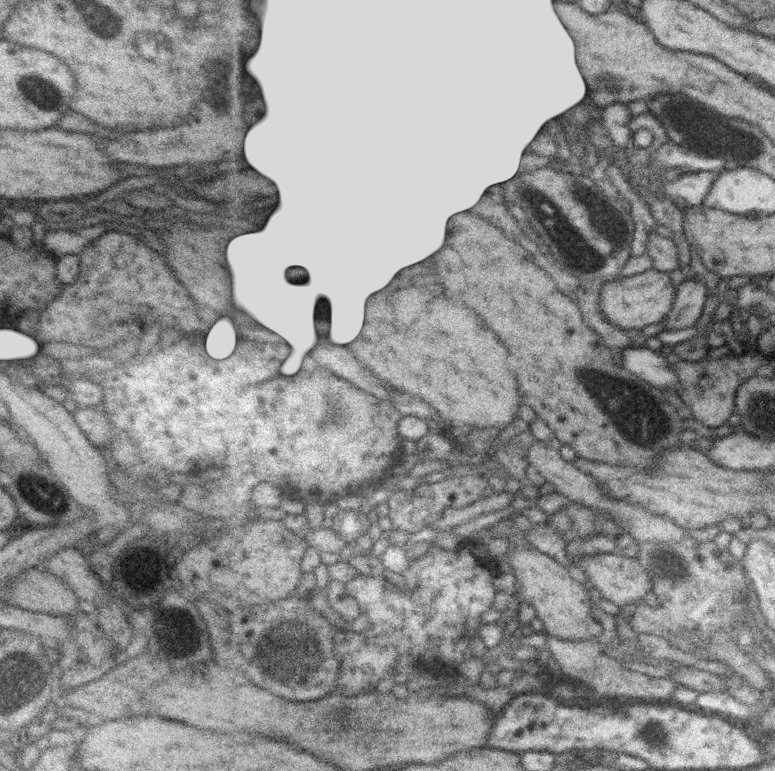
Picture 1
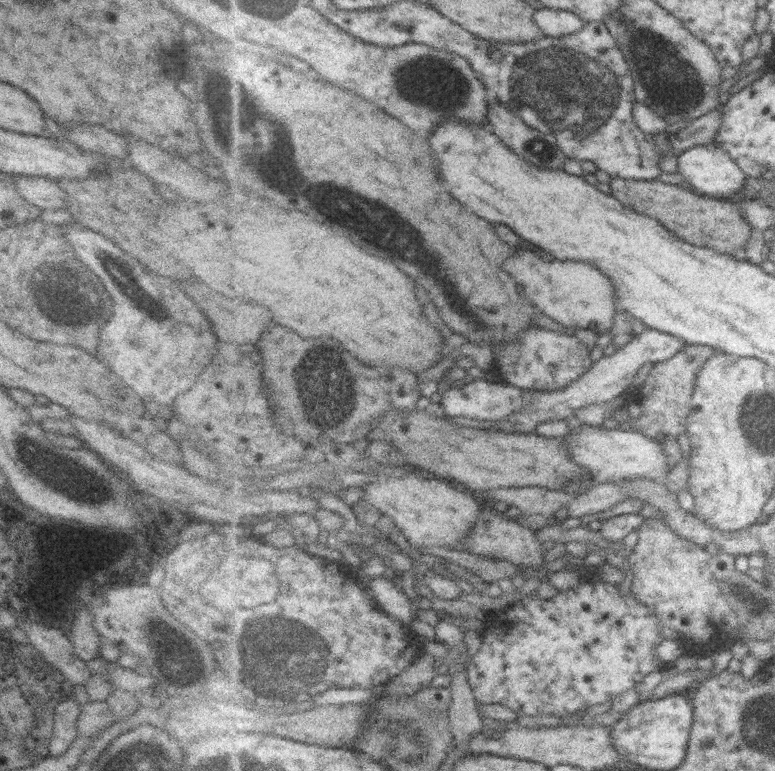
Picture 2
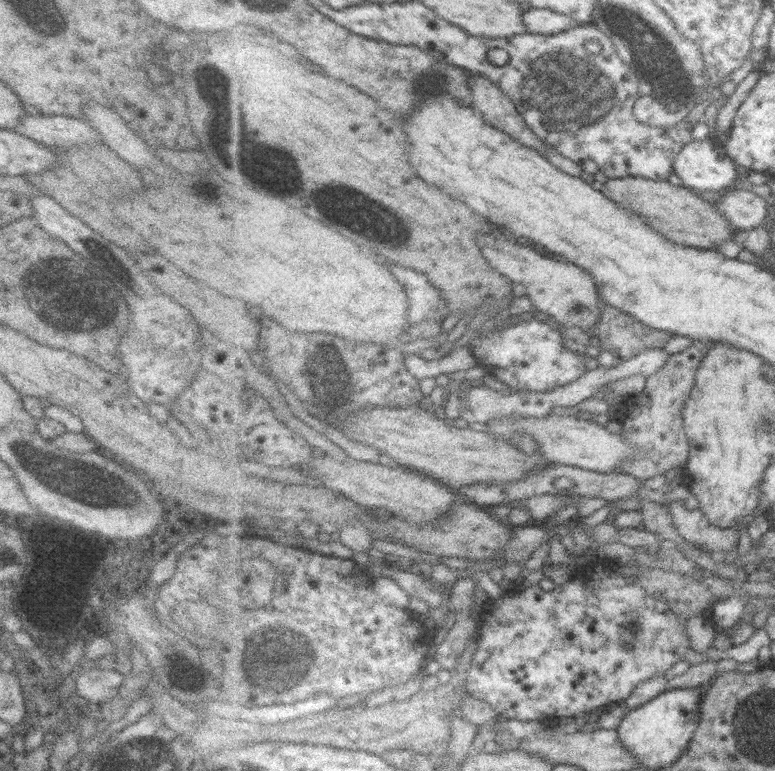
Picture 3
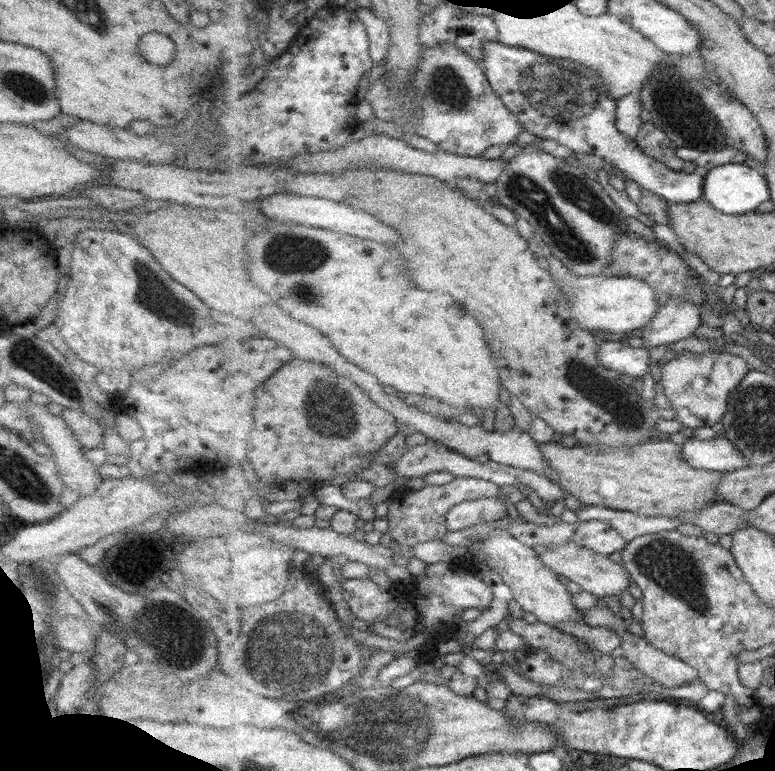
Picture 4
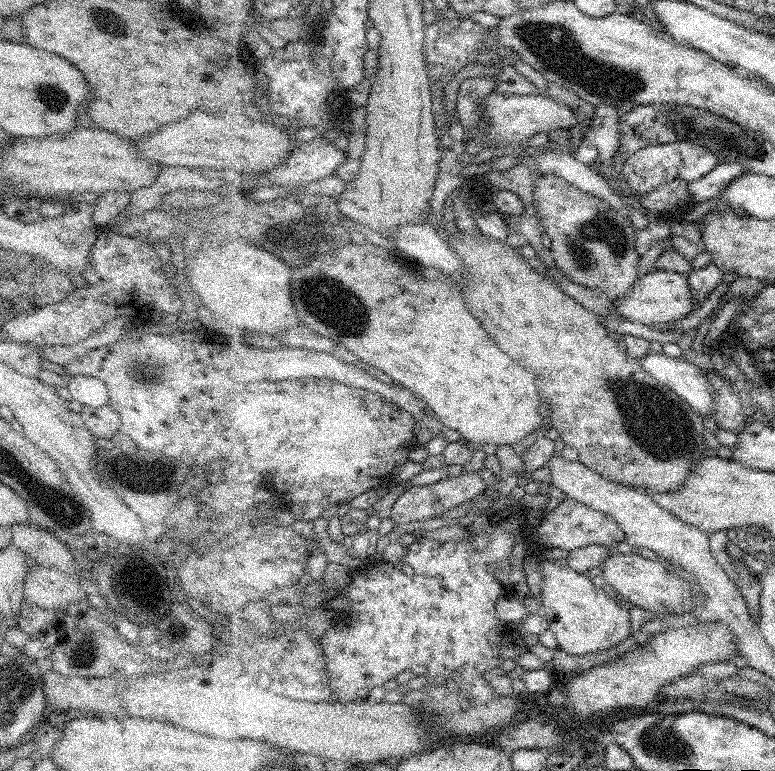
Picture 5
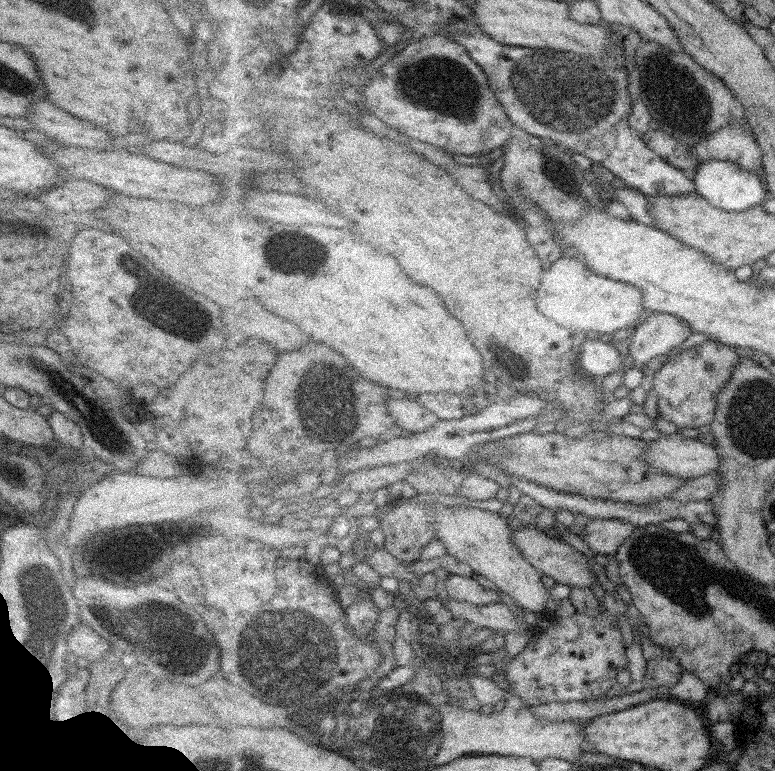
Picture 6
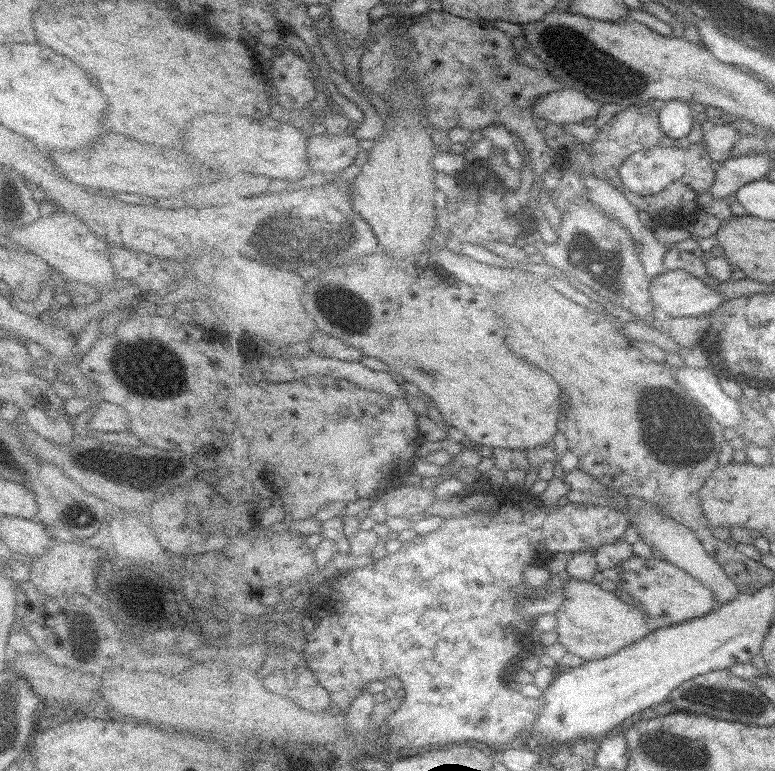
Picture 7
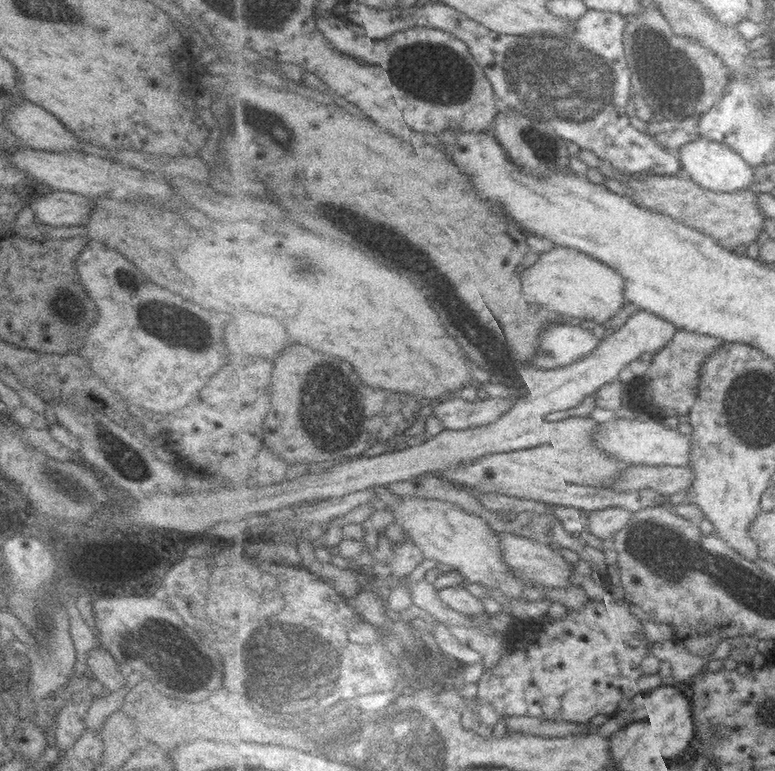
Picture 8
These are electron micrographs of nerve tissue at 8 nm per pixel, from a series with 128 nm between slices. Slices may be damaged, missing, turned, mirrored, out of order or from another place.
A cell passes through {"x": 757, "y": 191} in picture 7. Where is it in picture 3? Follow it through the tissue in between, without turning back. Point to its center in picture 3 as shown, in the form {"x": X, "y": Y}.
{"x": 703, "y": 165}

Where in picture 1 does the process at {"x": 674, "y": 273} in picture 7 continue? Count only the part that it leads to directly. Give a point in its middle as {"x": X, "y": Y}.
{"x": 632, "y": 303}

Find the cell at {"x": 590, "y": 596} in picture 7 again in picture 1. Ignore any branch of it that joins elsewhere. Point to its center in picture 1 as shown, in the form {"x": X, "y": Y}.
{"x": 564, "y": 605}

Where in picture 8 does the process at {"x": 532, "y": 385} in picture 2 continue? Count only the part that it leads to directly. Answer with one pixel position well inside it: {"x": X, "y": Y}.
{"x": 561, "y": 346}

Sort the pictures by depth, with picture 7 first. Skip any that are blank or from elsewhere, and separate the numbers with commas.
7, 5, 1, 4, 6, 8, 2, 3

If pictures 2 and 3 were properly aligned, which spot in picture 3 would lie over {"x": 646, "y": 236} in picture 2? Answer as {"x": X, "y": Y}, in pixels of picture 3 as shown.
{"x": 646, "y": 236}

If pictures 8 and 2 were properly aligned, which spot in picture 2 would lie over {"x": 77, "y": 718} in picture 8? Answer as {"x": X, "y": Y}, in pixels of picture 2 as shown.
{"x": 72, "y": 706}

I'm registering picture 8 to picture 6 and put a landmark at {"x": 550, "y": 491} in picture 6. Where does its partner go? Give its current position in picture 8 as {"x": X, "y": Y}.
{"x": 555, "y": 503}

